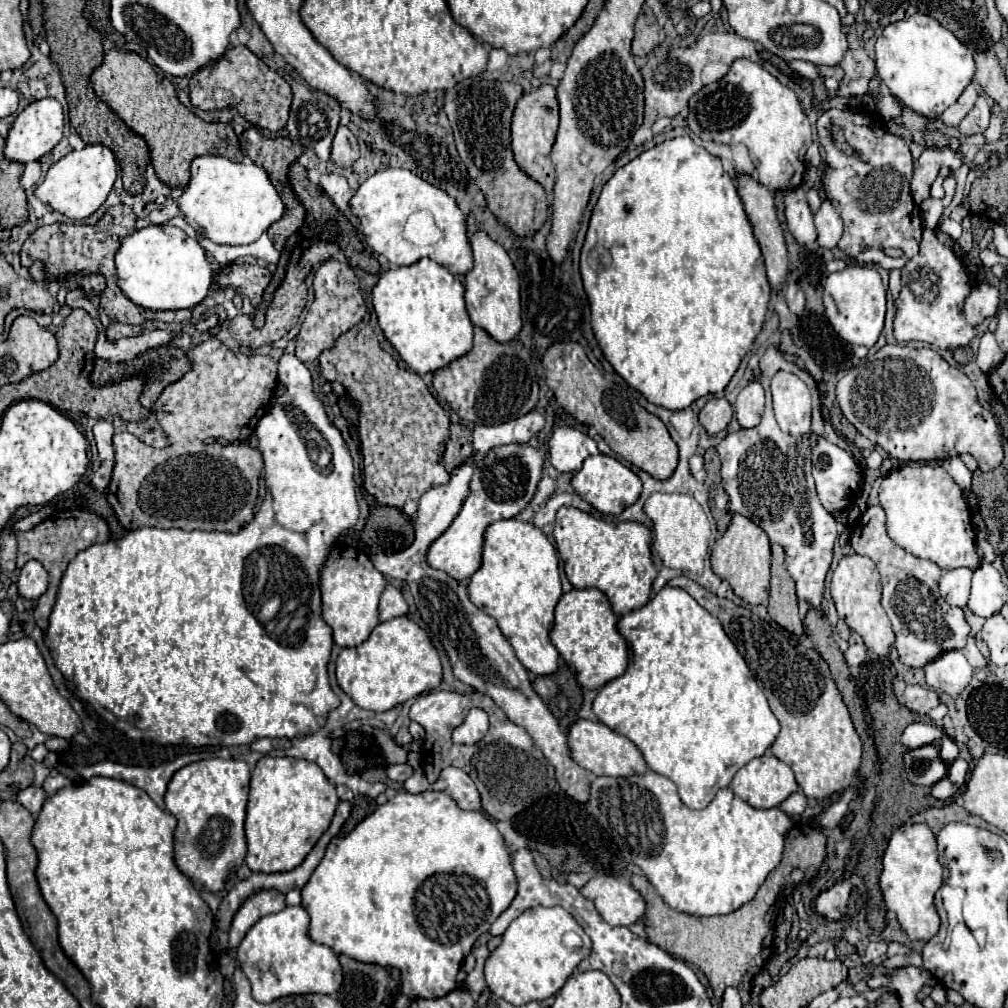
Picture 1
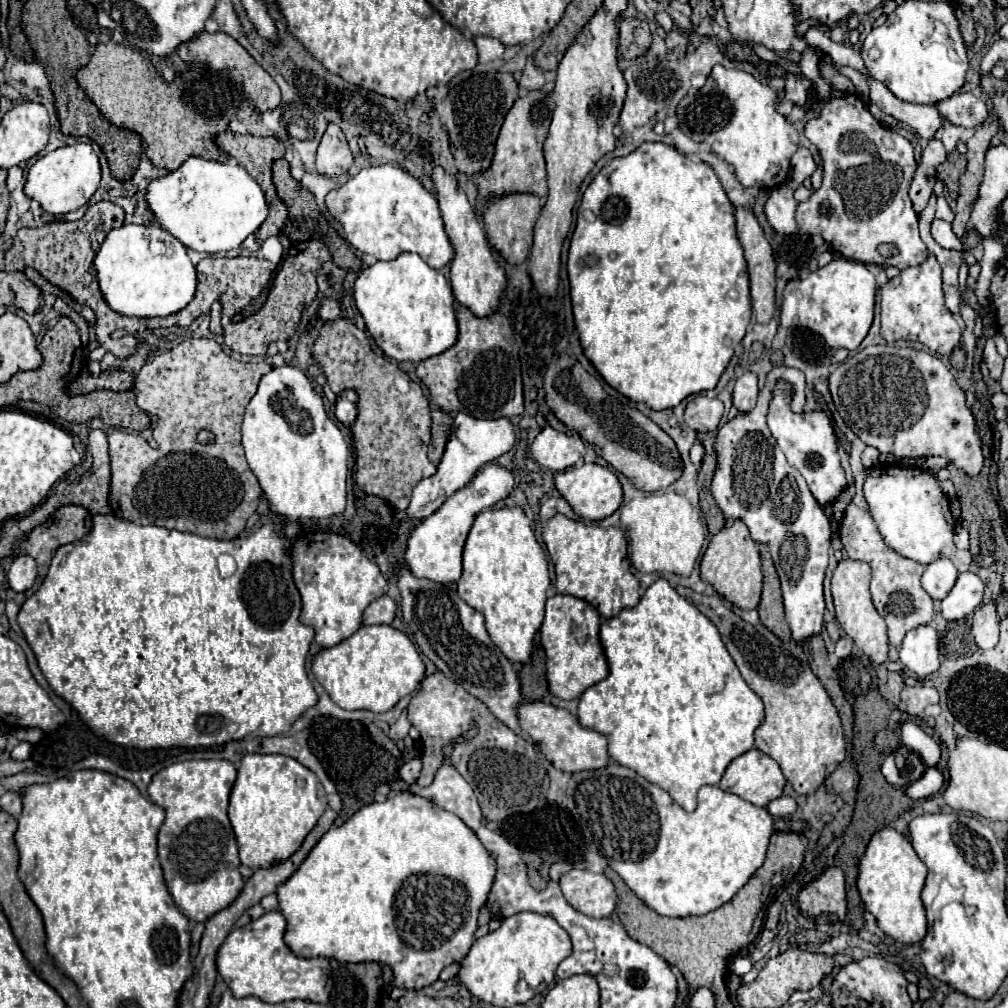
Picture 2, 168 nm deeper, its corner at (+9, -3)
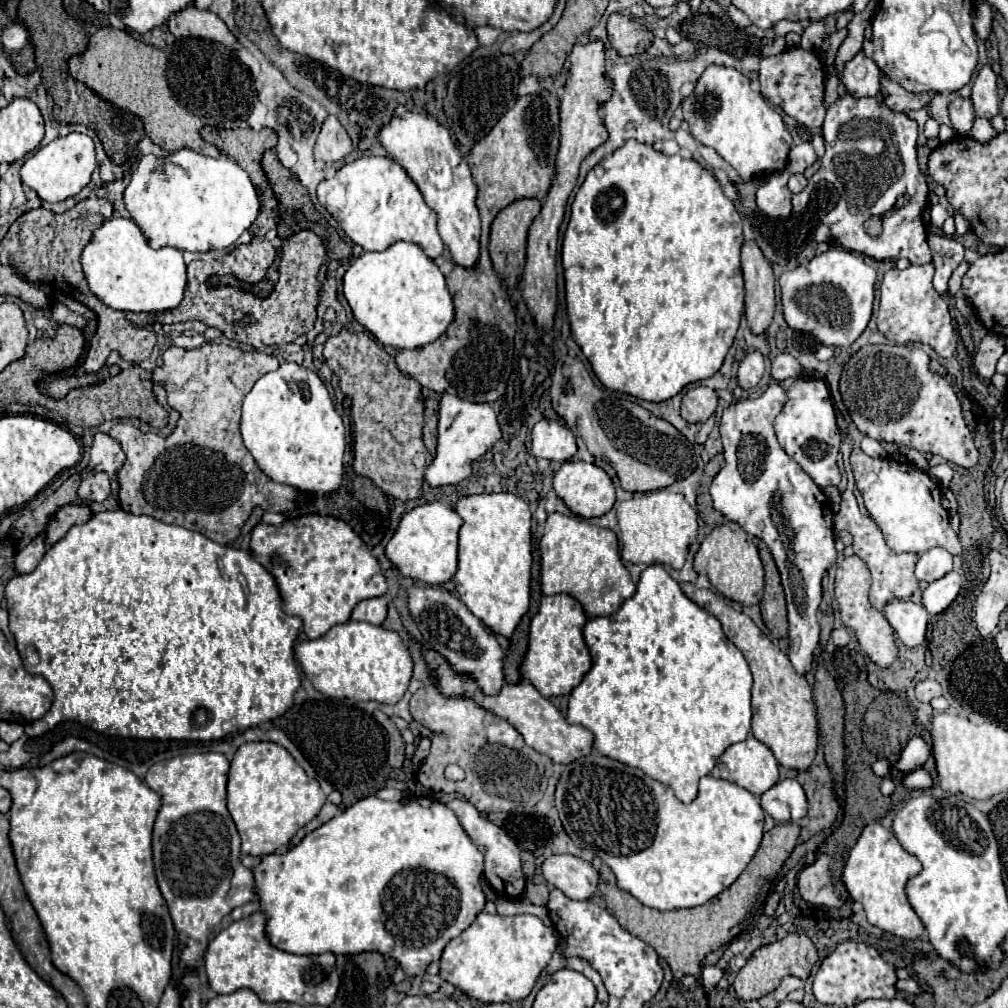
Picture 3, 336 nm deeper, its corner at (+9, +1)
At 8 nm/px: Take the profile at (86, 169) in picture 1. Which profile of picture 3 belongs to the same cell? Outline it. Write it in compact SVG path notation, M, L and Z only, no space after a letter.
M72 132L68 136L52 140L48 146L42 146L34 156L30 156L20 168L22 184L38 192L44 202L62 202L70 196L76 196L88 182L96 168L94 142L88 134Z

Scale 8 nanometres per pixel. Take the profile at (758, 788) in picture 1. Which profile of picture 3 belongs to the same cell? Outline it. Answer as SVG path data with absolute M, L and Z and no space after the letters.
M750 736L744 742L732 744L720 756L712 776L734 782L754 796L762 796L768 788L776 786L778 772L780 768L772 750Z

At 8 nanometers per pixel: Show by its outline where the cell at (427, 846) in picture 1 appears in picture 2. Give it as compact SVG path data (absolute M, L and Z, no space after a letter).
M400 792L386 802L372 802L364 808L360 808L354 816L350 816L342 826L330 828L318 844L310 850L306 860L298 866L298 870L284 880L278 890L278 910L286 918L286 932L284 932L284 942L288 948L300 956L300 958L334 958L338 962L380 962L388 964L394 970L396 986L406 988L406 990L420 990L424 986L430 986L432 982L438 980L438 974L444 970L444 966L452 962L460 962L468 948L474 942L474 932L478 928L478 912L480 906L486 904L488 892L492 888L492 880L496 874L496 862L490 858L488 850L480 844L480 840L474 836L474 832L452 812L438 808L430 800L424 800L422 796L410 794L410 792Z

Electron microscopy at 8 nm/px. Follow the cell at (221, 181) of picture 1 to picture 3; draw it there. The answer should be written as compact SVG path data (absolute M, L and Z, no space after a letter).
M178 150L166 158L156 158L152 154L142 156L132 172L132 180L124 190L124 204L132 214L134 222L140 226L144 236L150 240L152 248L174 246L178 250L190 252L208 252L230 248L244 230L256 220L260 212L260 196L254 188L248 172L240 168L230 156L222 154L220 158L210 158L196 154L194 150Z

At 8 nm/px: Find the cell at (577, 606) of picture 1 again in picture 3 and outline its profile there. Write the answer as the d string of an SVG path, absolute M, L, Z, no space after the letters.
M568 594L544 596L538 614L530 622L528 654L522 664L522 676L546 698L570 694L592 668L592 656L584 642L582 630L588 616L582 604Z

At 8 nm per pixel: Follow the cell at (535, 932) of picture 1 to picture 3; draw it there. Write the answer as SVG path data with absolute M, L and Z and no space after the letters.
M478 914L474 924L458 938L450 940L440 958L440 976L480 1002L518 1002L524 1000L536 984L540 972L548 966L558 948L558 934L538 916L492 916Z

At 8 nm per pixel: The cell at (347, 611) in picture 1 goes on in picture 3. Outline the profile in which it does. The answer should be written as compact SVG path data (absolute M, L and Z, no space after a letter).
M310 514L296 520L286 520L280 528L268 526L262 522L252 532L250 548L254 552L254 558L274 574L280 594L284 598L284 610L290 616L302 618L302 624L304 624L302 628L308 638L320 638L332 626L348 622L354 606L360 600L386 594L386 578L380 570L378 560L370 554L368 546L354 534L354 530L342 520Z

